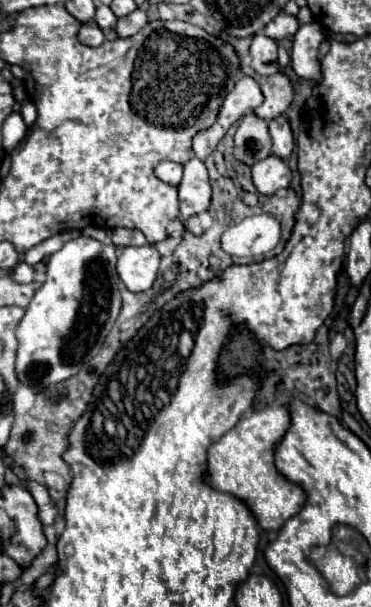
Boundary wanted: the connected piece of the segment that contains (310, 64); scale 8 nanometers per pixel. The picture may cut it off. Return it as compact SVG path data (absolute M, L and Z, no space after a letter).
M307 23L301 25L299 31L295 33L293 39L293 51L291 51L291 59L293 59L293 69L299 77L311 79L311 81L319 81L321 69L319 69L319 45L325 39L323 29L319 27L319 23Z

